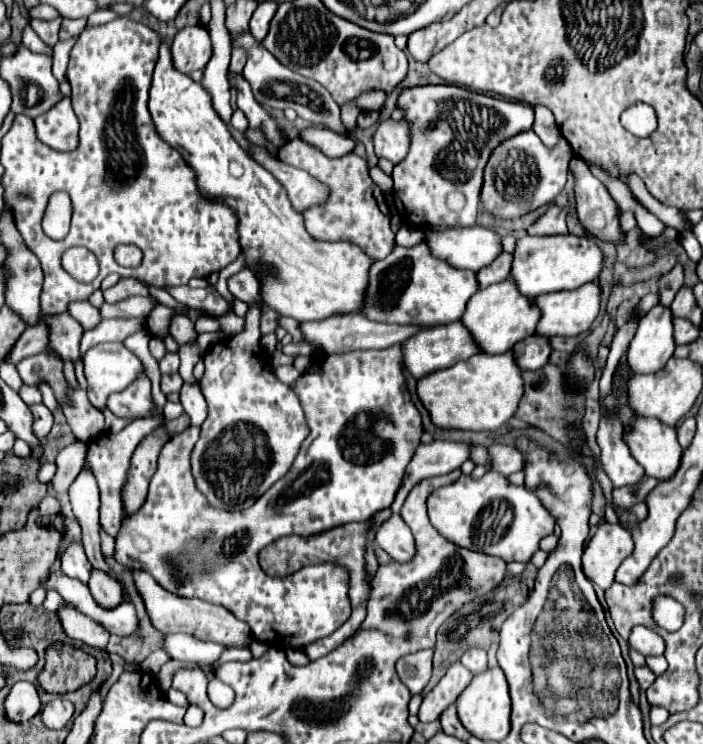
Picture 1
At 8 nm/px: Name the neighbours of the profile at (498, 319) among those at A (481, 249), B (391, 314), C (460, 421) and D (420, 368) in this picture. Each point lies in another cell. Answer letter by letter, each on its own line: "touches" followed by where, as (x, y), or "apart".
A: apart
B: touches (468, 302)
C: touches (497, 353)
D: touches (472, 336)

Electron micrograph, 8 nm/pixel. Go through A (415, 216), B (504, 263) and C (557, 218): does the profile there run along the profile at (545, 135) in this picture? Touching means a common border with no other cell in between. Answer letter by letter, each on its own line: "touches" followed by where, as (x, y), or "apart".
A: touches (534, 116)
B: apart
C: apart

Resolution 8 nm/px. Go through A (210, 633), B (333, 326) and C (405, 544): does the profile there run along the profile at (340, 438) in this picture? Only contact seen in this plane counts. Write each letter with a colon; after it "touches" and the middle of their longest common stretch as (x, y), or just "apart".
A: touches (196, 598)
B: touches (361, 350)
C: touches (379, 528)

